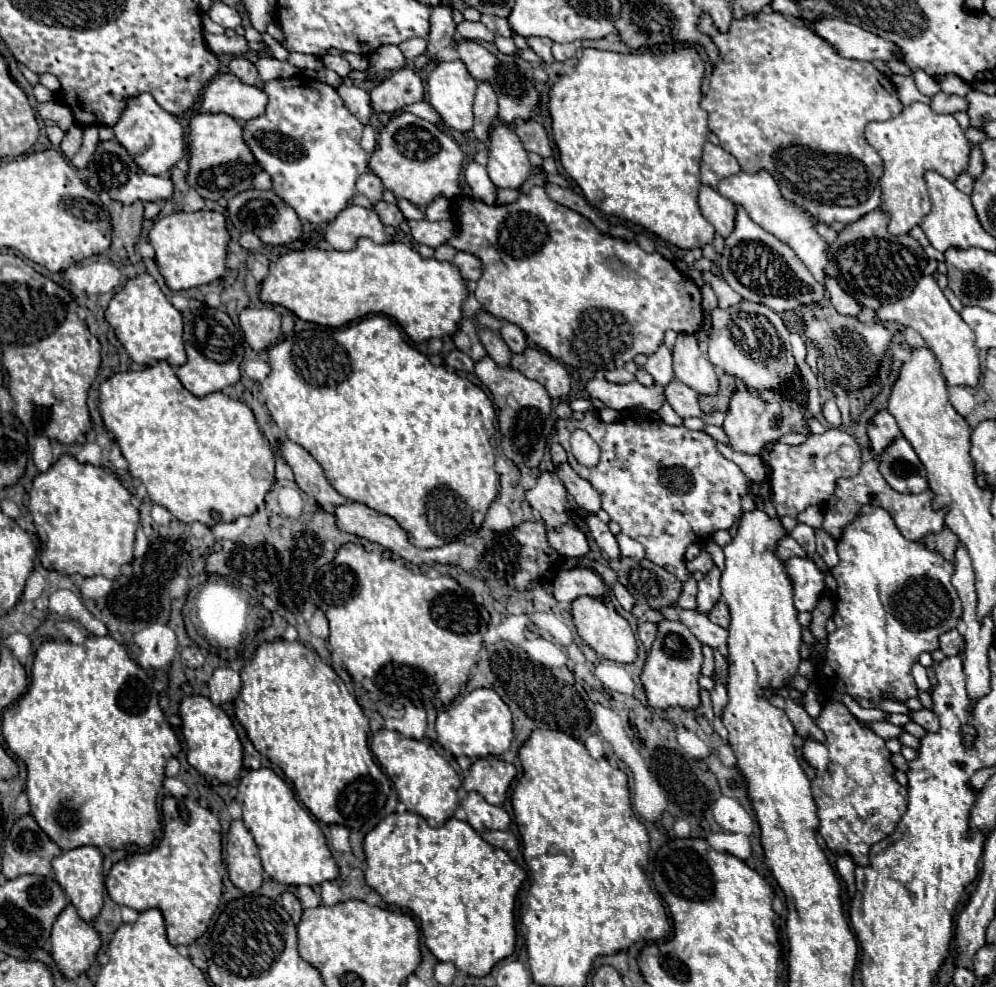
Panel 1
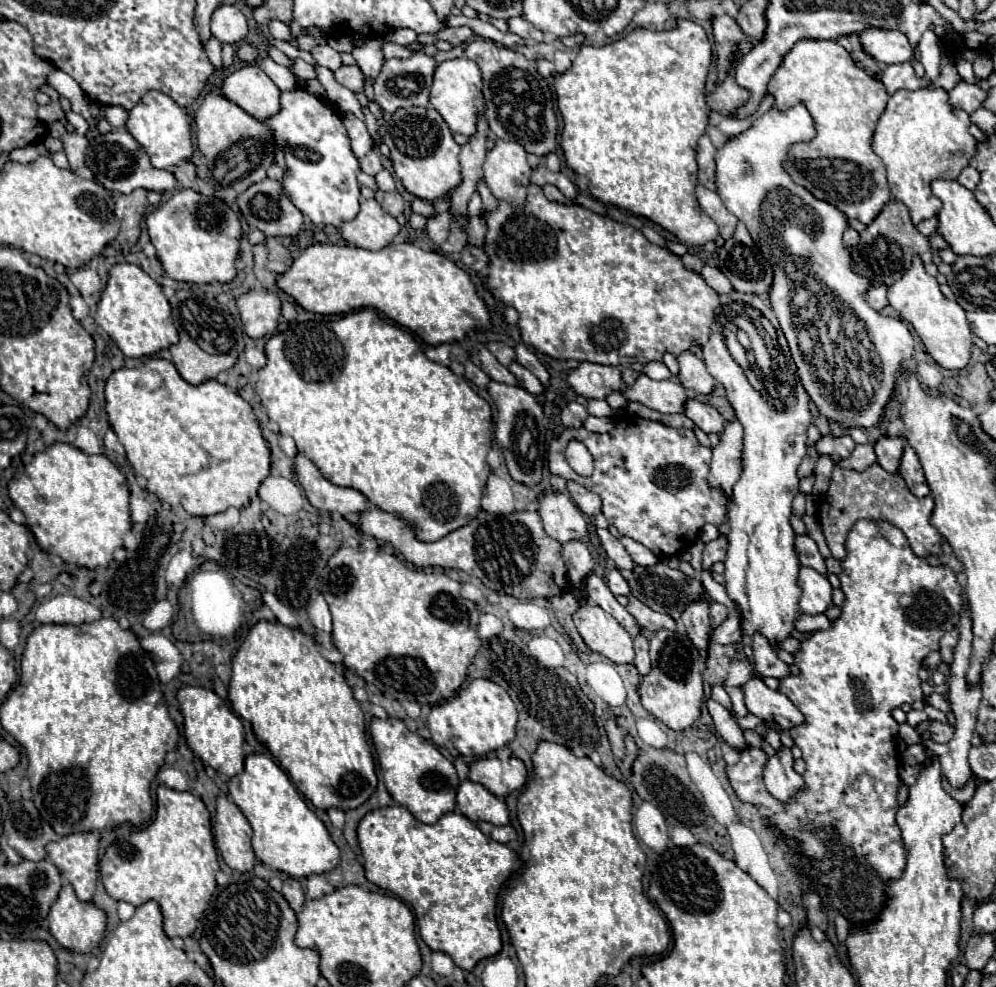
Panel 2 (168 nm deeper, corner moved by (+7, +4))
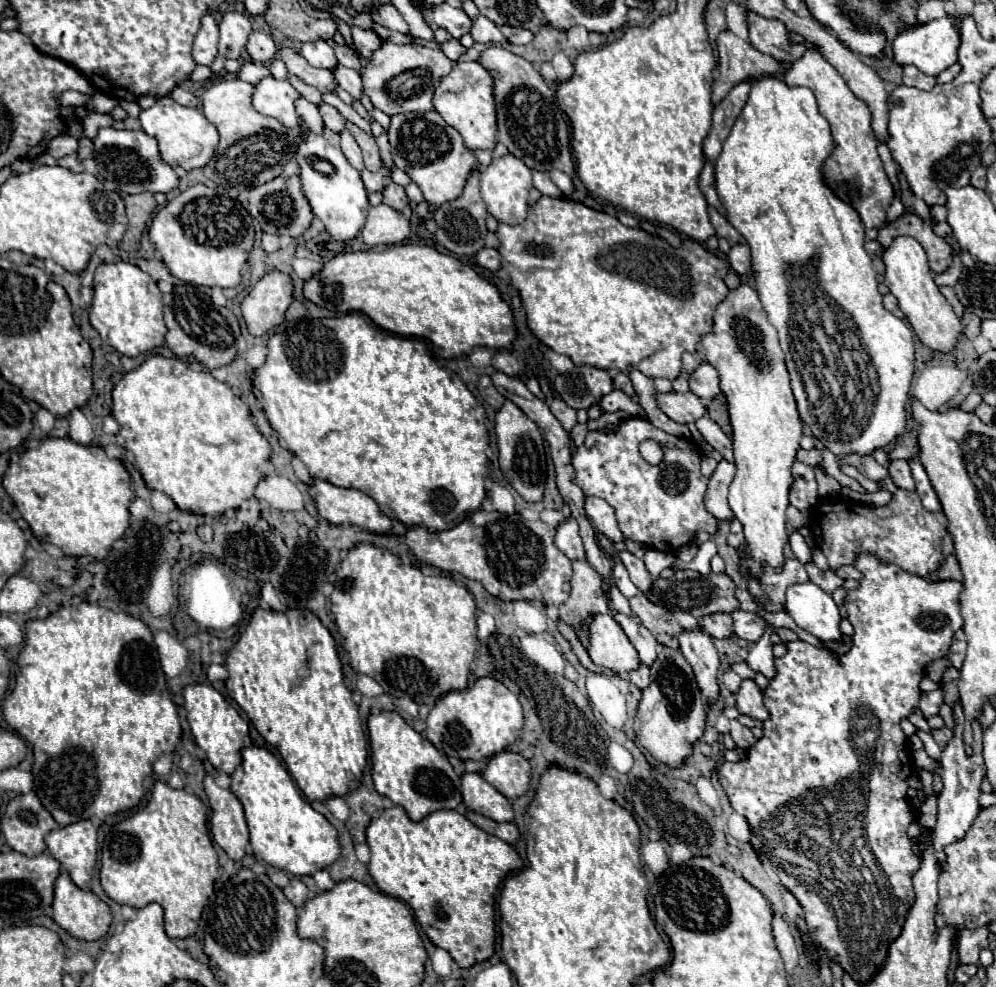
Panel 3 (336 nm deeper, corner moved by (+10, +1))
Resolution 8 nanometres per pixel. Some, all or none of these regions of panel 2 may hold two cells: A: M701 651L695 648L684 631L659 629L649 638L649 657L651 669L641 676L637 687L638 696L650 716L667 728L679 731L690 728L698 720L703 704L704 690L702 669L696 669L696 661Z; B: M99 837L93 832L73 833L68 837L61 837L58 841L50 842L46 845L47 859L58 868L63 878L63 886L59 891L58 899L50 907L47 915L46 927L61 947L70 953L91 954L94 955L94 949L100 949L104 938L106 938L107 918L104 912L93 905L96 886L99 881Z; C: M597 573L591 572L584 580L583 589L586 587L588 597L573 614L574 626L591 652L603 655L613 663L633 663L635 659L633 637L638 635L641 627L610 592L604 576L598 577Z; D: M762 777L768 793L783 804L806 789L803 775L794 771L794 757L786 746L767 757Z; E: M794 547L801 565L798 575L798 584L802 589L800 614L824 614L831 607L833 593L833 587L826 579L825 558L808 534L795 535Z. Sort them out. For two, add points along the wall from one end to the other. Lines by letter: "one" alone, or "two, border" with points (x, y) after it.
A: one
B: two, border (64, 881), (73, 888), (75, 895), (80, 900), (92, 902)
C: two, border (586, 600), (592, 601), (605, 610), (632, 637)
D: one
E: two, border (801, 566), (809, 566), (825, 576)

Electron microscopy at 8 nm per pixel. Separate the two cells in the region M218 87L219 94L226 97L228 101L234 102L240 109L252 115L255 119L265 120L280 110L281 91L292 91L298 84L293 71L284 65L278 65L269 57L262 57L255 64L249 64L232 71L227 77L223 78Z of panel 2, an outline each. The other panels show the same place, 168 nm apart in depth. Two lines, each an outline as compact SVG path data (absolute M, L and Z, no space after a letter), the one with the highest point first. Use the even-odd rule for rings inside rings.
M262 57L262 59L257 60L256 64L281 91L296 89L298 84L297 78L293 75L293 71L290 68L278 65L278 63L272 61L269 57Z
M256 63L232 71L220 82L222 83L222 89L219 83L217 89L219 94L226 97L228 101L234 102L234 105L238 105L240 109L243 109L243 111L246 111L246 113L252 115L255 119L268 119L268 117L274 116L280 110L281 90L278 89L277 85L270 80L270 77L264 71L260 70Z

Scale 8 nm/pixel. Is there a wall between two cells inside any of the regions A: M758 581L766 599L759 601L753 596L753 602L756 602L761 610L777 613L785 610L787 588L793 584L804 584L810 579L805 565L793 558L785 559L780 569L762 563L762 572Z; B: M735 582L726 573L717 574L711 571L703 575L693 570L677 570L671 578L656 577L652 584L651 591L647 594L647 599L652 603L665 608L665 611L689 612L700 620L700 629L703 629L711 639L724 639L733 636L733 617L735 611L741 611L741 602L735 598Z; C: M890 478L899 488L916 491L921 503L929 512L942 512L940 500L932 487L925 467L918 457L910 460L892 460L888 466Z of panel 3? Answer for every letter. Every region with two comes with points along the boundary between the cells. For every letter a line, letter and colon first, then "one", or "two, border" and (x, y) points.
A: one
B: two, border (731, 614), (716, 612), (714, 614), (705, 614), (699, 619)
C: two, border (908, 460), (911, 475), (916, 490)

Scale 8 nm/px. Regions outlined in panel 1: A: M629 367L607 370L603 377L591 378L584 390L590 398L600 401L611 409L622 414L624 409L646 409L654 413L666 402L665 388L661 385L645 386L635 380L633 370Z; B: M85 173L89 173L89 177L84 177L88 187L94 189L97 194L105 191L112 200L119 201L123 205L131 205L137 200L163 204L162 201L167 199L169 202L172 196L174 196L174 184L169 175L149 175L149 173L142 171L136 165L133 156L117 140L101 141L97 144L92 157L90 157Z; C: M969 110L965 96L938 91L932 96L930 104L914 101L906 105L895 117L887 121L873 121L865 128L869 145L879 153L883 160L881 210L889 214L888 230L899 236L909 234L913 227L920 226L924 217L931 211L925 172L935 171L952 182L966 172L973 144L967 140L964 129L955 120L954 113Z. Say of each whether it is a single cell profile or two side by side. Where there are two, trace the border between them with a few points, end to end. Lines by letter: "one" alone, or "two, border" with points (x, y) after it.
A: two, border (602, 377), (614, 383), (635, 381)
B: one
C: two, border (930, 104), (930, 107), (935, 112), (953, 114)

